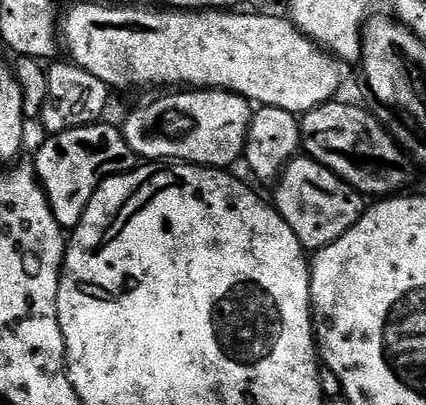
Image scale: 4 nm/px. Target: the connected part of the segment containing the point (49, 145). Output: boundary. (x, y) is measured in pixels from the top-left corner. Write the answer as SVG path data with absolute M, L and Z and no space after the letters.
M99 120L93 126L81 126L49 135L32 159L34 171L48 196L48 204L63 230L73 231L80 224L92 196L106 178L134 169L136 155L128 148L121 129Z

